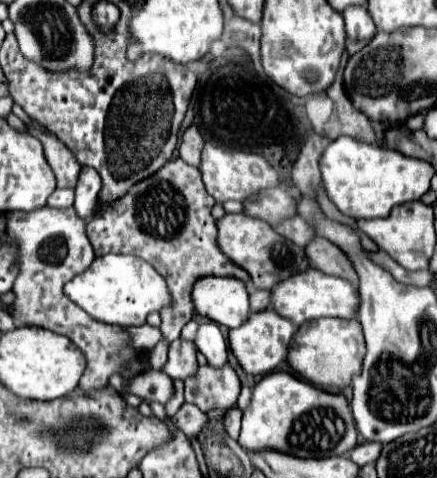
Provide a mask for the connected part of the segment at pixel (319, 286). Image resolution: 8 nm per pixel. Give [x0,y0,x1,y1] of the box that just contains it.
[271,267,359,325]

